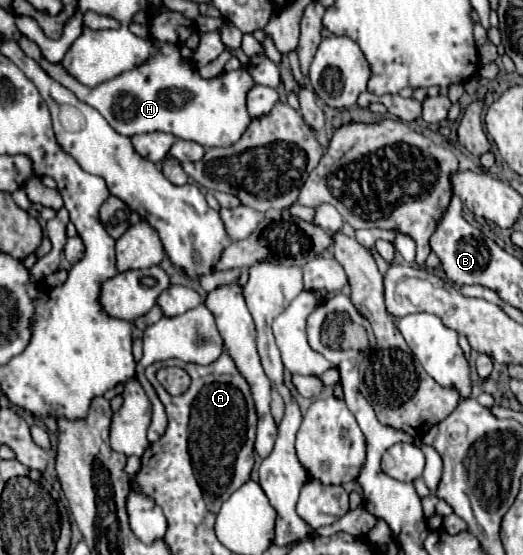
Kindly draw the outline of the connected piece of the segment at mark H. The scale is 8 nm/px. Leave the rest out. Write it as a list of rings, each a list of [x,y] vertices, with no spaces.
[[[158,41],[154,43],[160,47],[160,53],[156,57],[132,71],[100,83],[94,89],[80,85],[64,71],[62,65],[54,65],[42,59],[40,67],[60,85],[70,89],[82,103],[94,107],[120,135],[134,137],[140,133],[162,131],[174,135],[176,139],[196,141],[204,149],[234,145],[250,123],[246,95],[248,89],[252,89],[252,85],[256,83],[252,81],[248,67],[244,65],[238,71],[220,73],[214,79],[202,79],[192,65],[180,63],[182,57],[178,45]]]

